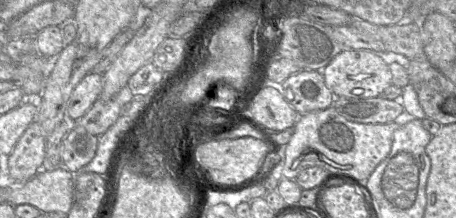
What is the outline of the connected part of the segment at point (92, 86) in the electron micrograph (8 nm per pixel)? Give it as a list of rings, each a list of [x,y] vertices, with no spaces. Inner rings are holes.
[[[88,73],[73,90],[66,108],[66,119],[77,122],[98,100],[103,89],[103,75]]]

